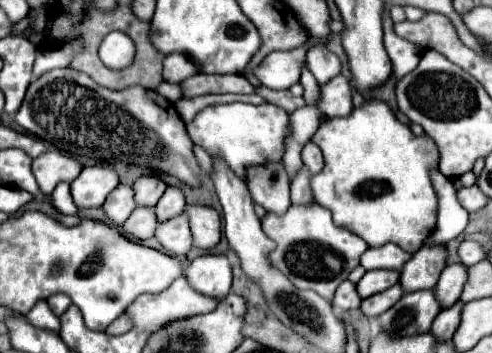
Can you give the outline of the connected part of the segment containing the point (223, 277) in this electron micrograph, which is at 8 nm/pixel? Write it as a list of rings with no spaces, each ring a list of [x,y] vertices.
[[[203,254],[195,258],[187,270],[187,280],[195,290],[201,294],[213,294],[213,296],[225,296],[231,290],[231,262],[227,254]]]

